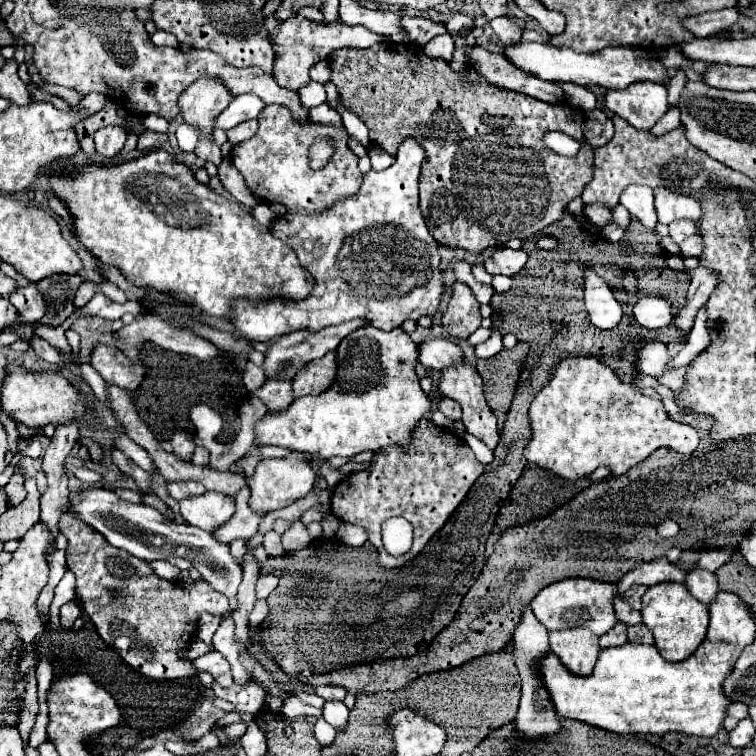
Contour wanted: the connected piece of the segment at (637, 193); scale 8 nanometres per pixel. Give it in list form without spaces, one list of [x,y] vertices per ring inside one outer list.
[[[630,185],[620,195],[620,205],[624,205],[646,229],[658,235],[656,231],[656,209],[654,209],[654,197],[652,189],[644,185]]]

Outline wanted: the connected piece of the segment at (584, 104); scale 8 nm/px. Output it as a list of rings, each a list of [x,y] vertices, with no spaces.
[[[564,83],[564,93],[570,97],[570,103],[580,109],[580,111],[590,111],[596,107],[596,97],[592,91],[588,91],[586,87],[574,85],[574,83]]]

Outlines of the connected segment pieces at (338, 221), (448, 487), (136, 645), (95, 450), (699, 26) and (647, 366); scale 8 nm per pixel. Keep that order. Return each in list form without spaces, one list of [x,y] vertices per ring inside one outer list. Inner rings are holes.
[[[406,139],[400,149],[394,165],[384,171],[370,169],[362,177],[362,187],[352,197],[340,199],[334,207],[326,207],[320,215],[298,215],[286,213],[276,217],[270,233],[296,249],[300,263],[312,273],[314,287],[312,293],[302,301],[292,299],[268,299],[268,301],[248,301],[248,299],[232,299],[232,317],[230,323],[240,339],[248,343],[270,341],[274,337],[308,329],[318,331],[326,325],[344,323],[350,319],[370,319],[374,327],[390,331],[400,327],[406,319],[420,319],[424,315],[434,315],[440,305],[440,297],[444,293],[444,281],[440,271],[440,253],[438,243],[430,235],[424,217],[418,207],[418,175],[424,161],[424,149],[416,143],[416,139]]]
[[[420,419],[418,423],[418,431],[414,431],[414,439],[410,439],[410,447],[386,447],[386,451],[378,451],[372,459],[372,467],[368,471],[358,471],[358,473],[350,473],[346,475],[334,489],[332,493],[332,515],[344,523],[354,523],[354,525],[362,525],[368,531],[368,541],[372,541],[374,545],[380,545],[382,537],[380,537],[380,525],[382,521],[386,521],[388,517],[404,517],[412,523],[414,527],[414,543],[410,547],[410,551],[406,555],[400,557],[392,557],[384,547],[378,547],[380,553],[380,565],[382,567],[400,567],[406,561],[410,561],[412,557],[416,557],[424,545],[434,537],[434,533],[438,529],[442,529],[442,523],[446,523],[446,519],[456,511],[458,503],[462,503],[462,499],[466,497],[466,493],[470,491],[470,485],[478,479],[478,475],[482,475],[484,465],[476,461],[472,449],[466,445],[464,439],[456,437],[452,431],[444,429],[444,427],[436,427],[430,419]]]
[[[62,515],[58,525],[60,533],[68,539],[66,561],[68,569],[76,575],[76,597],[96,625],[98,635],[116,649],[128,665],[150,679],[180,679],[194,675],[192,663],[178,659],[178,649],[186,647],[196,635],[200,613],[208,611],[222,617],[230,611],[228,599],[202,579],[188,587],[180,587],[158,577],[150,563],[128,551],[110,547],[98,531],[78,517]],[[112,591],[120,591],[122,597],[110,599]]]
[[[84,439],[84,445],[88,447],[88,453],[90,453],[90,459],[92,461],[102,461],[102,453],[104,453],[104,449],[102,449],[102,445],[98,443],[98,441],[94,441],[94,439]]]
[[[724,9],[724,11],[716,11],[716,13],[704,13],[702,17],[698,17],[698,15],[688,17],[688,23],[684,23],[684,27],[696,37],[710,37],[710,35],[734,25],[736,21],[738,21],[738,9]]]
[[[640,341],[640,345],[636,347],[636,357],[638,357],[636,367],[650,377],[664,373],[666,363],[670,359],[666,345],[660,341]]]

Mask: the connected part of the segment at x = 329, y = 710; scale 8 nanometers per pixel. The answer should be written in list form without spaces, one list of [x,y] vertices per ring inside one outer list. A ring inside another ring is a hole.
[[[328,701],[324,705],[322,717],[334,727],[334,729],[346,729],[348,725],[348,707],[342,701]]]

